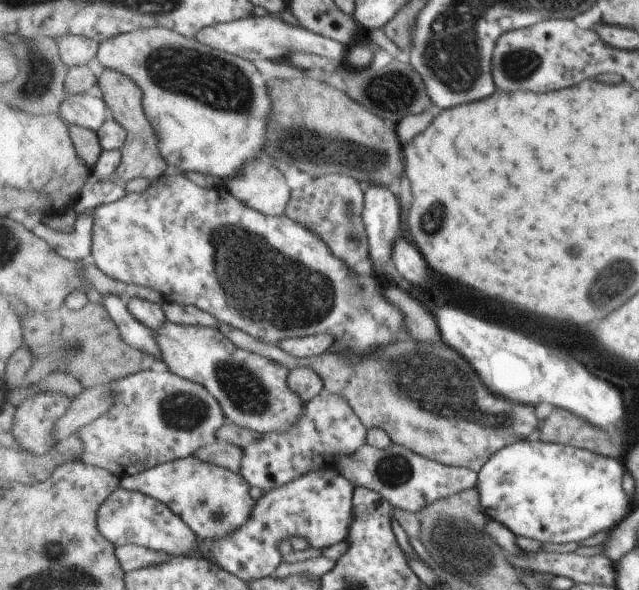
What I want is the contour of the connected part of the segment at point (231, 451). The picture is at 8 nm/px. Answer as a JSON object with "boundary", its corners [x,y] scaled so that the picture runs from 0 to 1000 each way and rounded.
{"boundary":[[[338,747],[332,754],[311,761],[305,771],[315,776],[316,781],[338,786],[376,803],[383,764],[369,753],[354,747]]]}

